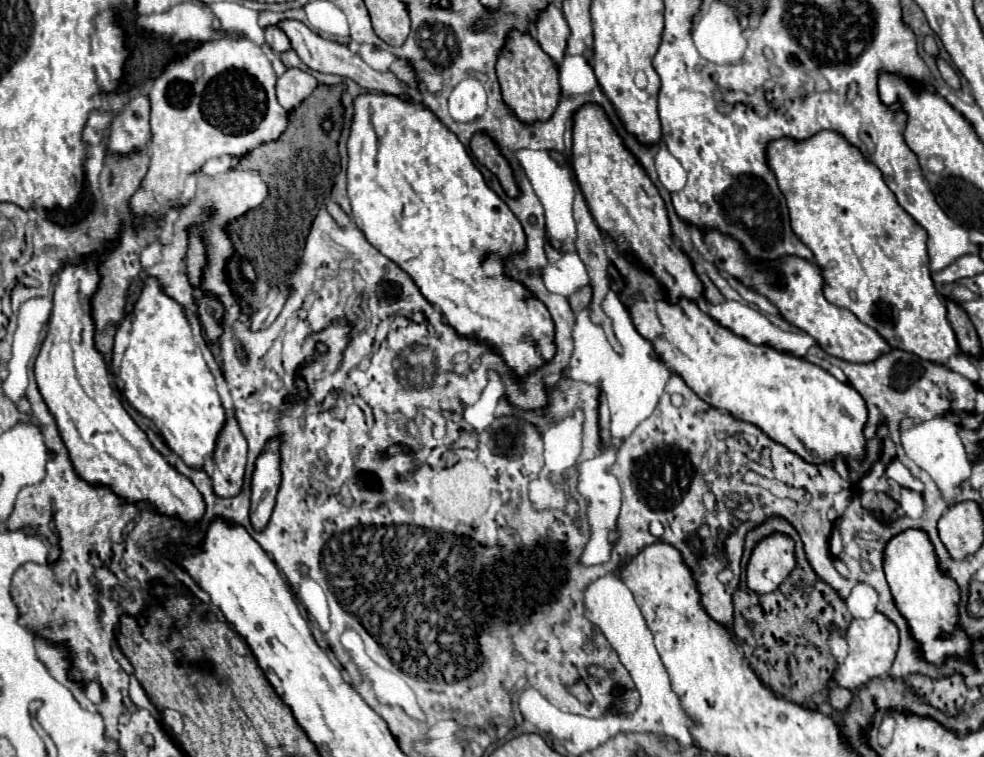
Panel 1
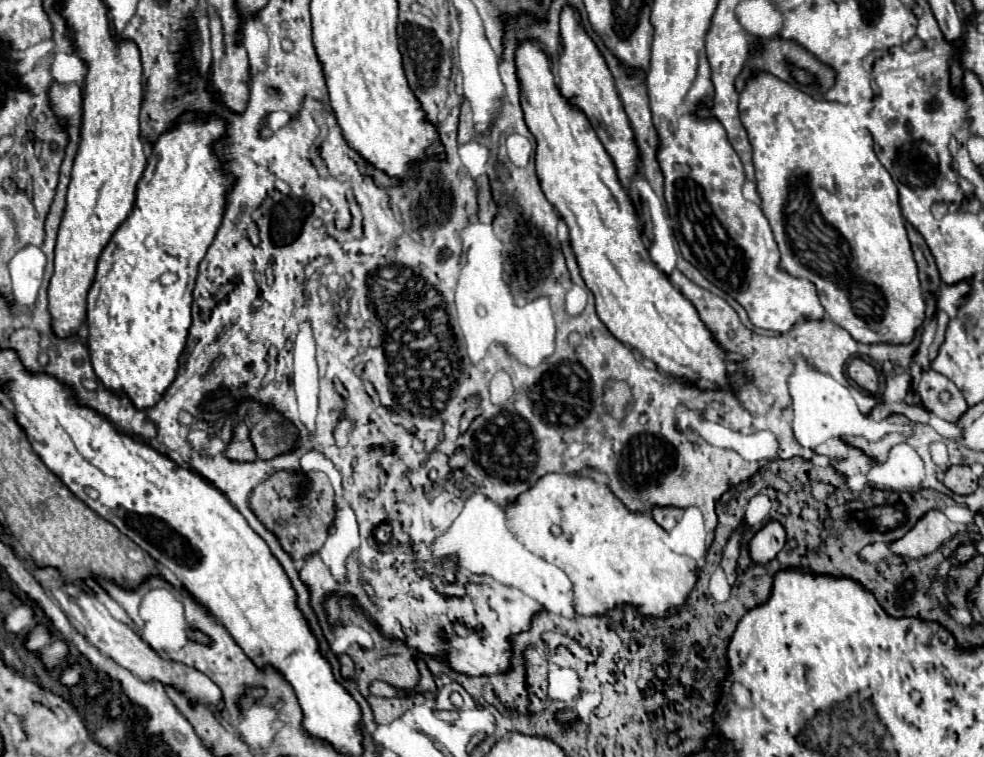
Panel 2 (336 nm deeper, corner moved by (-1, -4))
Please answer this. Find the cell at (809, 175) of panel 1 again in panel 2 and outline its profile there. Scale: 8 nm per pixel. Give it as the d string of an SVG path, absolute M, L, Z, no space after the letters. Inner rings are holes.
M761 74L747 82L745 90L739 98L739 112L741 122L749 134L749 142L753 146L753 166L757 176L757 190L761 196L761 208L773 228L775 242L781 252L781 268L787 270L791 276L803 276L811 280L817 286L821 304L827 312L827 316L841 328L845 328L857 342L861 344L909 344L917 332L917 328L925 320L925 298L921 292L921 282L917 274L917 264L913 262L913 250L909 246L907 230L905 230L905 218L901 210L901 202L897 198L897 186L893 184L889 172L881 166L873 152L873 138L869 130L861 128L859 124L853 124L845 112L843 106L837 102L821 102L813 96L797 90L795 86L777 80L771 74Z

